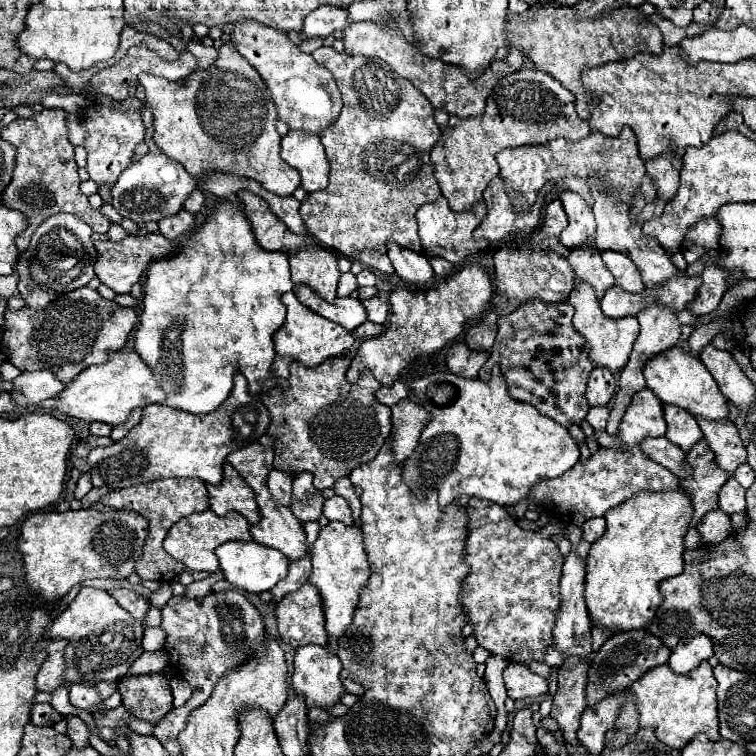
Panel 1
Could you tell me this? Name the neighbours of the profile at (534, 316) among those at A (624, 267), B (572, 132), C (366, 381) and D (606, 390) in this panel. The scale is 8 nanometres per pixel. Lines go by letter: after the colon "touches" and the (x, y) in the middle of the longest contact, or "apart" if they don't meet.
A: apart
B: apart
C: apart
D: touches (586, 387)

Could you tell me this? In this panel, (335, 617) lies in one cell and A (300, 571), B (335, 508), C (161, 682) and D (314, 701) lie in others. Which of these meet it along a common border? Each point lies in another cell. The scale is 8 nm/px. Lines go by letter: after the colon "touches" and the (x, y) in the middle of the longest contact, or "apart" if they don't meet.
A: touches (311, 566)
B: touches (342, 522)
C: apart
D: touches (330, 651)

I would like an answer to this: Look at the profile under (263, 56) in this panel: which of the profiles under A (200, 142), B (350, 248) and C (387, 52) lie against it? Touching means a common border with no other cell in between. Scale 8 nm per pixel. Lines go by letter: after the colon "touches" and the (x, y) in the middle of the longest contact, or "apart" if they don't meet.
A: touches (258, 75)
B: touches (336, 85)
C: apart

